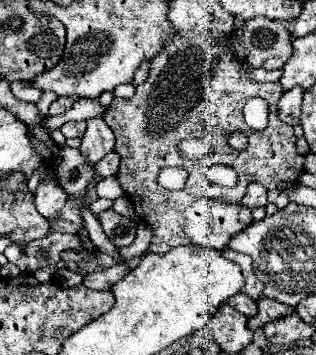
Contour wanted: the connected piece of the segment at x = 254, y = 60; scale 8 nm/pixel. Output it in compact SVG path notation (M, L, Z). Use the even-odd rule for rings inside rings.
M255 16L243 24L243 34L241 34L241 44L237 46L235 56L247 64L249 68L265 68L265 70L275 70L283 68L283 64L291 56L291 34L289 30L279 22L271 20L265 16Z

